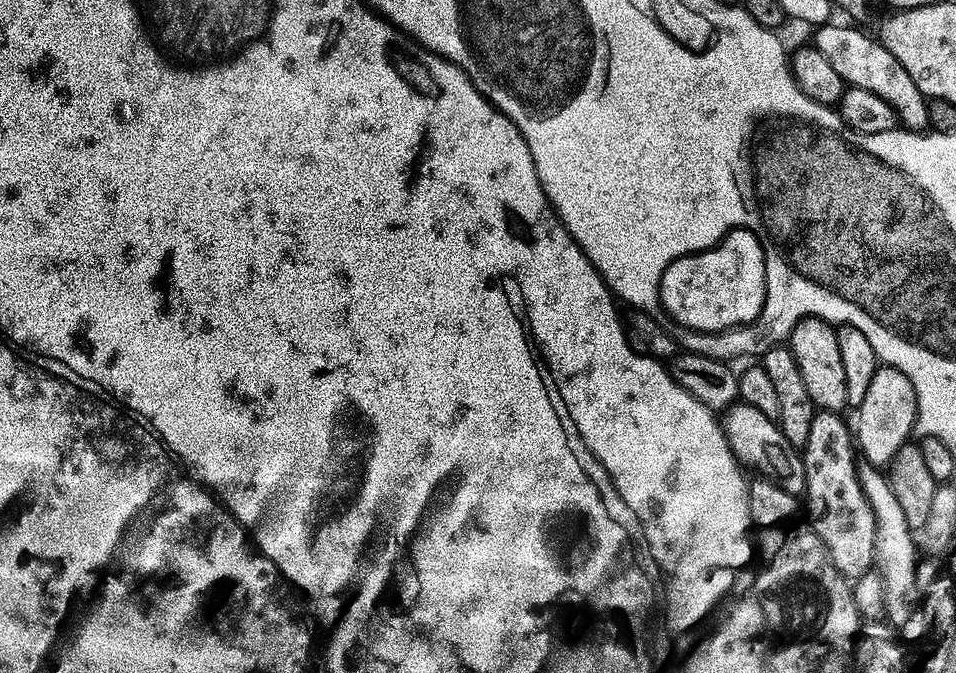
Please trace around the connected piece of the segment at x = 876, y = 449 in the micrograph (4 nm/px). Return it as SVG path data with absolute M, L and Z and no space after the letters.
M887 366L879 367L856 416L857 445L863 450L865 461L877 468L889 467L897 453L911 441L911 434L915 433L919 421L913 383L901 371Z

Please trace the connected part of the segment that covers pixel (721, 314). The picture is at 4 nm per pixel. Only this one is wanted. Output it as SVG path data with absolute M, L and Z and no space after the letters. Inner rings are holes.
M744 229L732 231L705 252L675 260L660 283L660 303L669 317L702 333L748 327L761 316L767 297L764 247L753 232Z

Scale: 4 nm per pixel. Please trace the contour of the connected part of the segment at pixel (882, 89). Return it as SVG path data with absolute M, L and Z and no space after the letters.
M824 26L814 41L814 47L826 56L830 65L844 80L845 85L862 90L868 90L884 99L895 109L901 125L909 131L925 131L929 125L930 114L927 97L921 94L910 74L903 69L898 58L886 50L879 39L870 38L856 28L832 28Z

